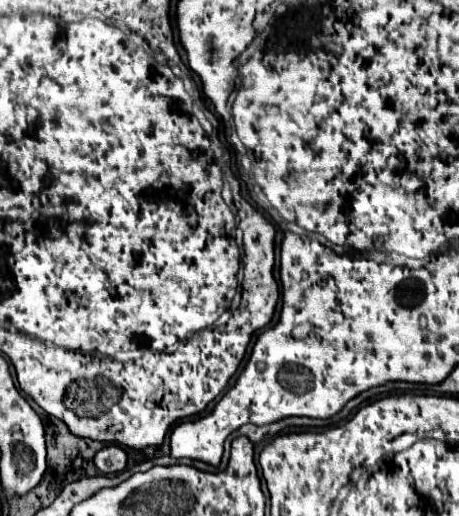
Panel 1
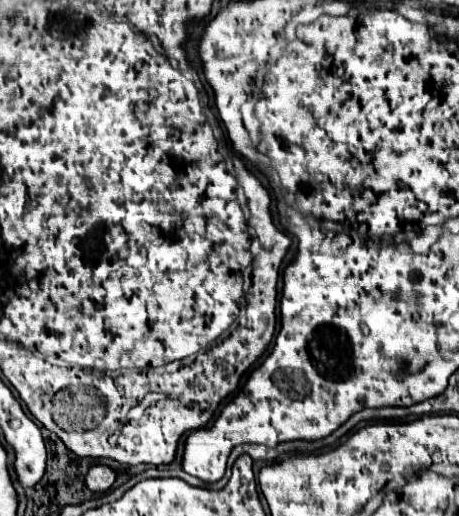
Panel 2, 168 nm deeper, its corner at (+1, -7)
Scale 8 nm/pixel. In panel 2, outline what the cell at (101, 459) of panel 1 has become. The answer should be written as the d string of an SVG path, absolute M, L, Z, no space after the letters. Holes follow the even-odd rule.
M94 465L86 475L86 487L94 493L106 493L116 481L116 473L108 465Z

